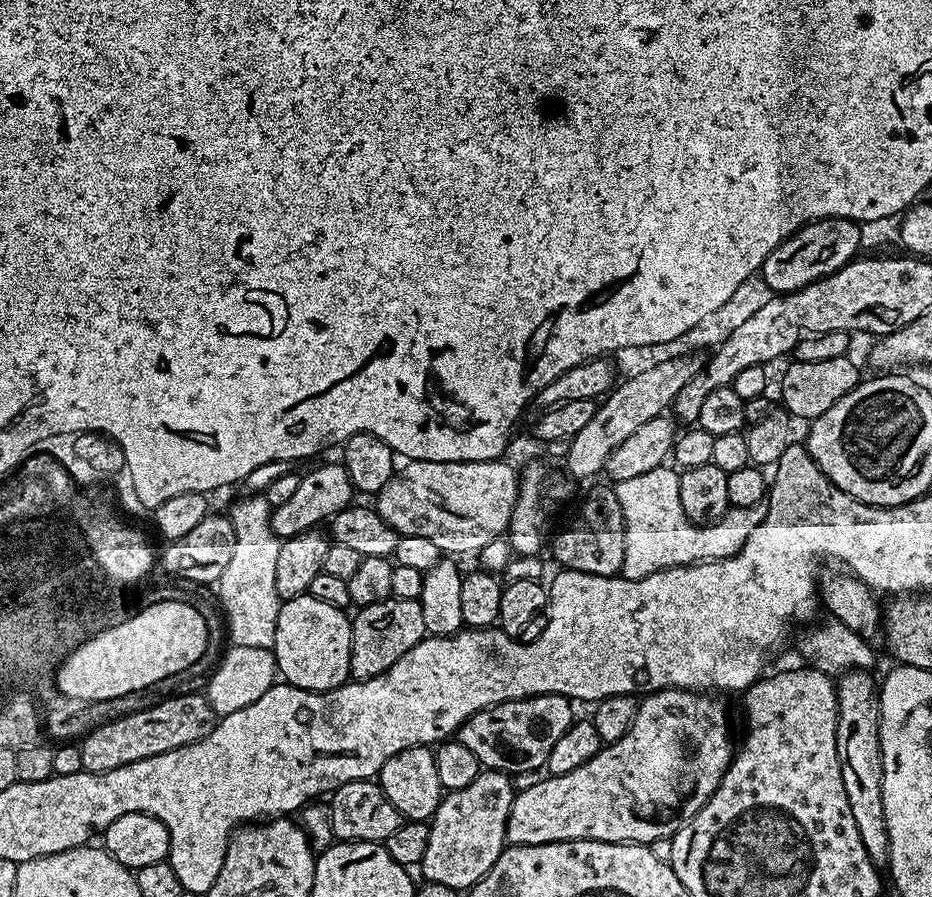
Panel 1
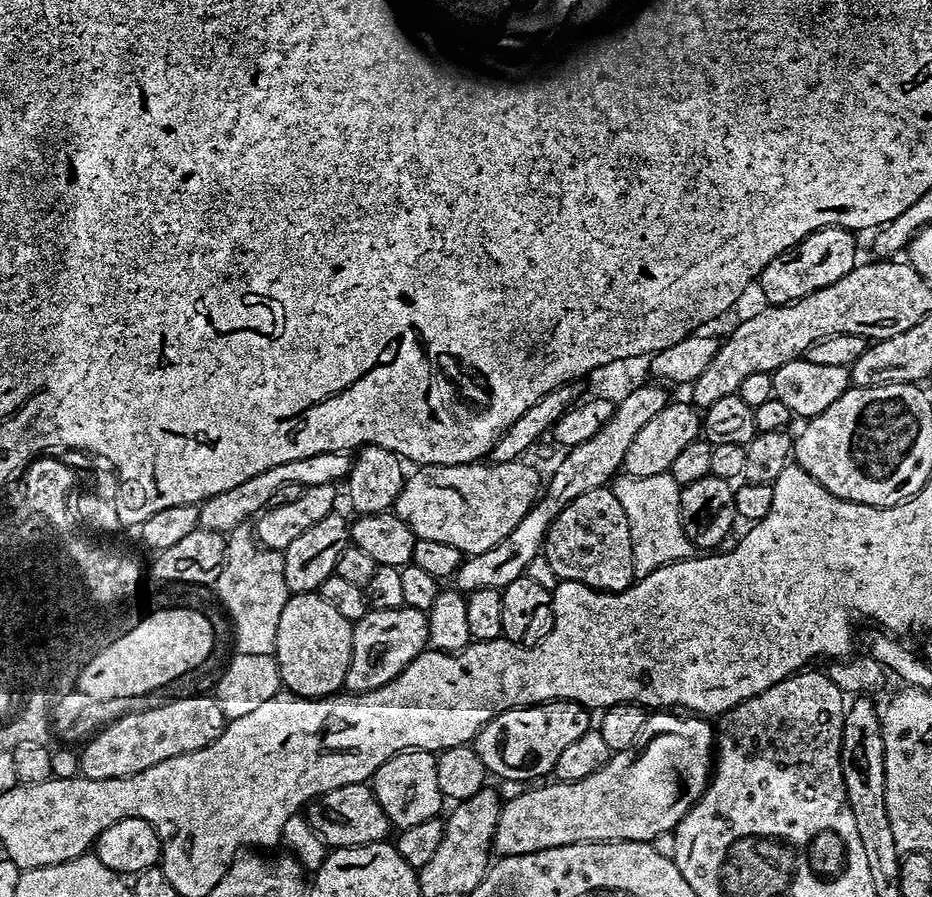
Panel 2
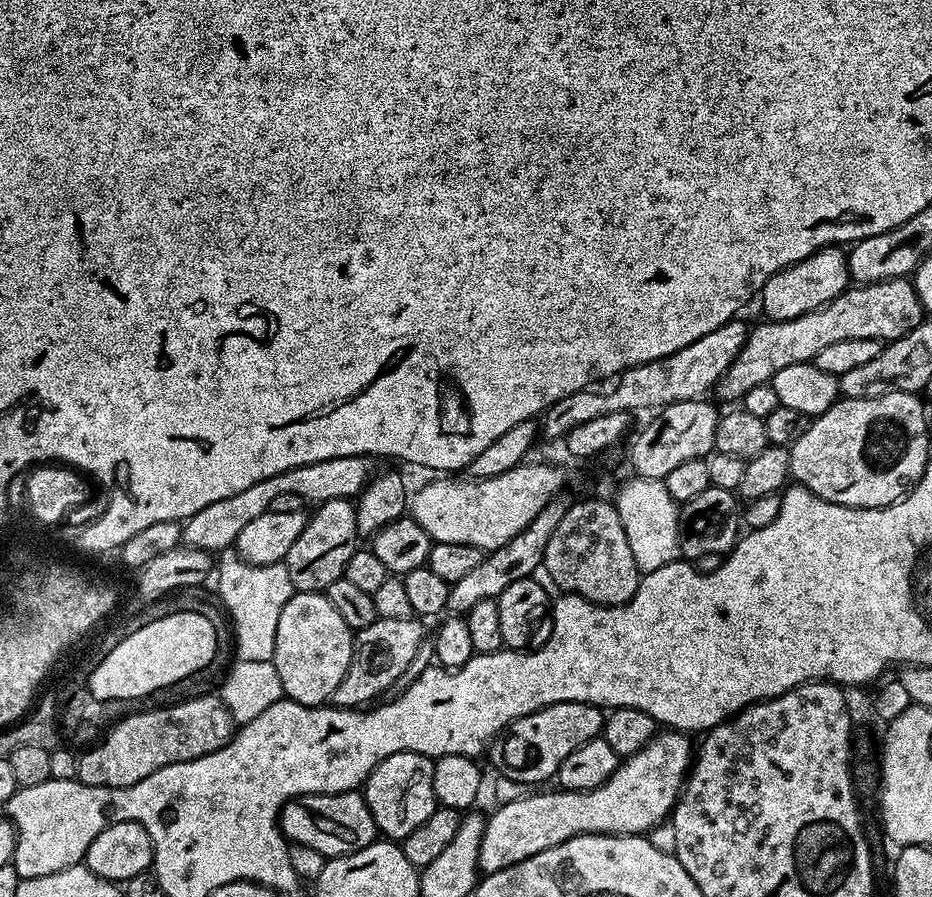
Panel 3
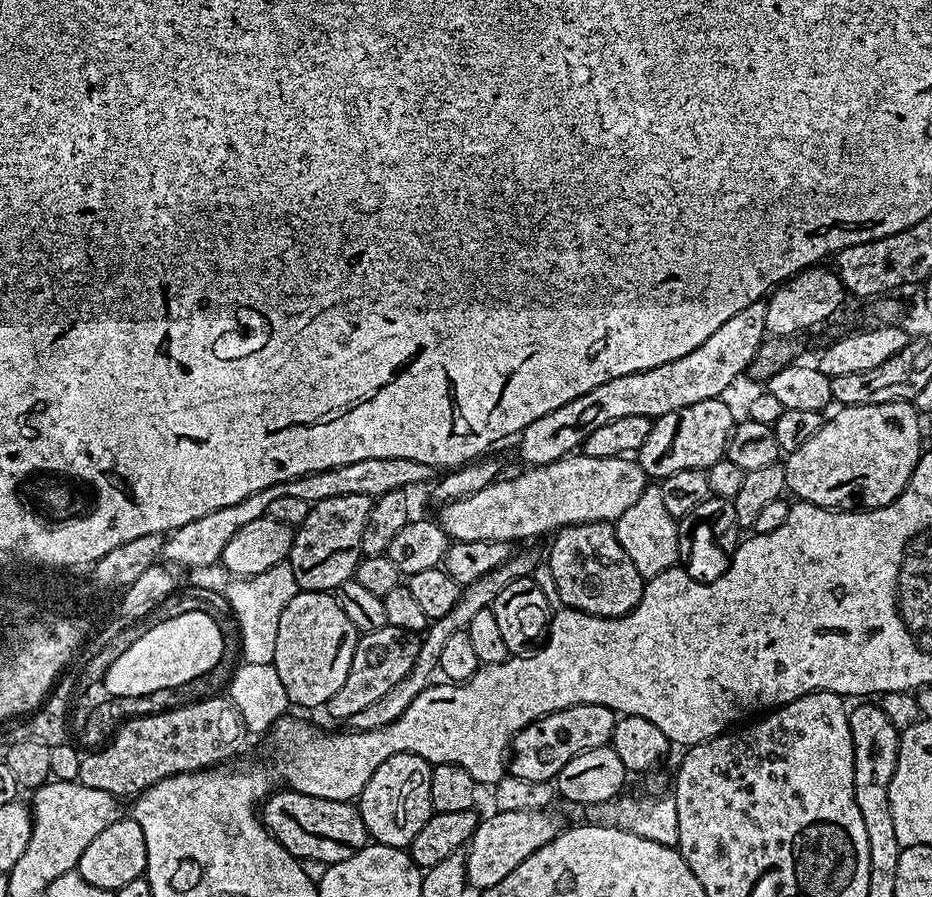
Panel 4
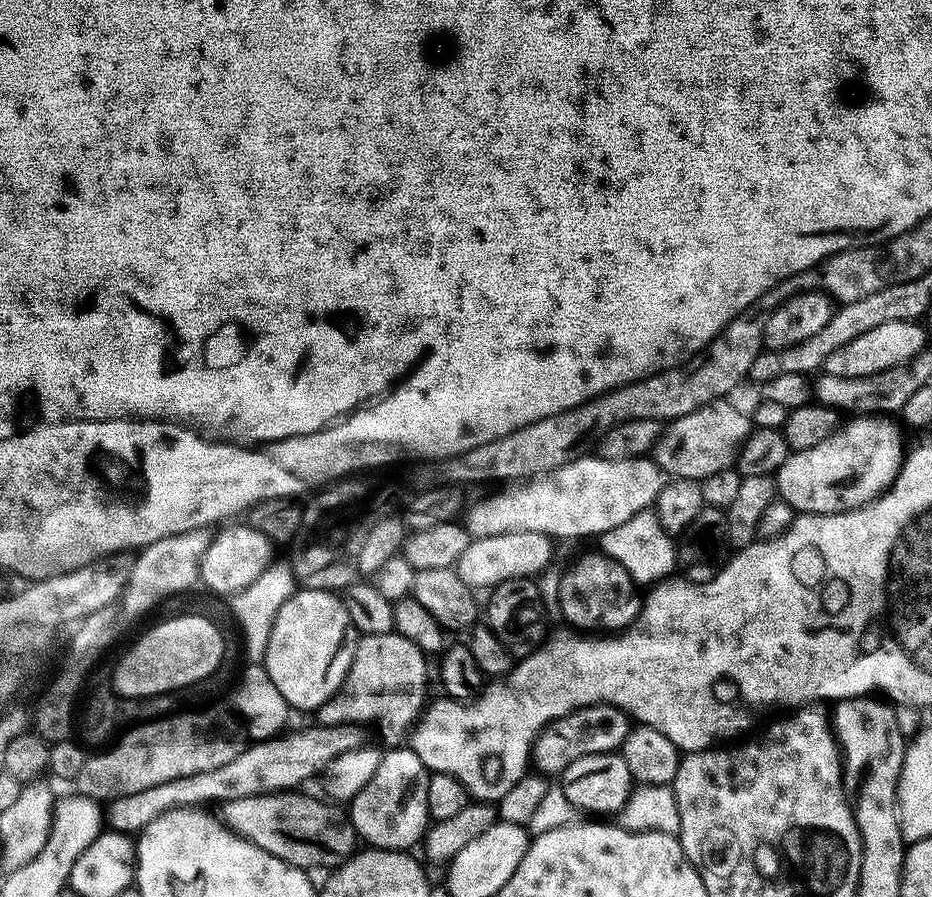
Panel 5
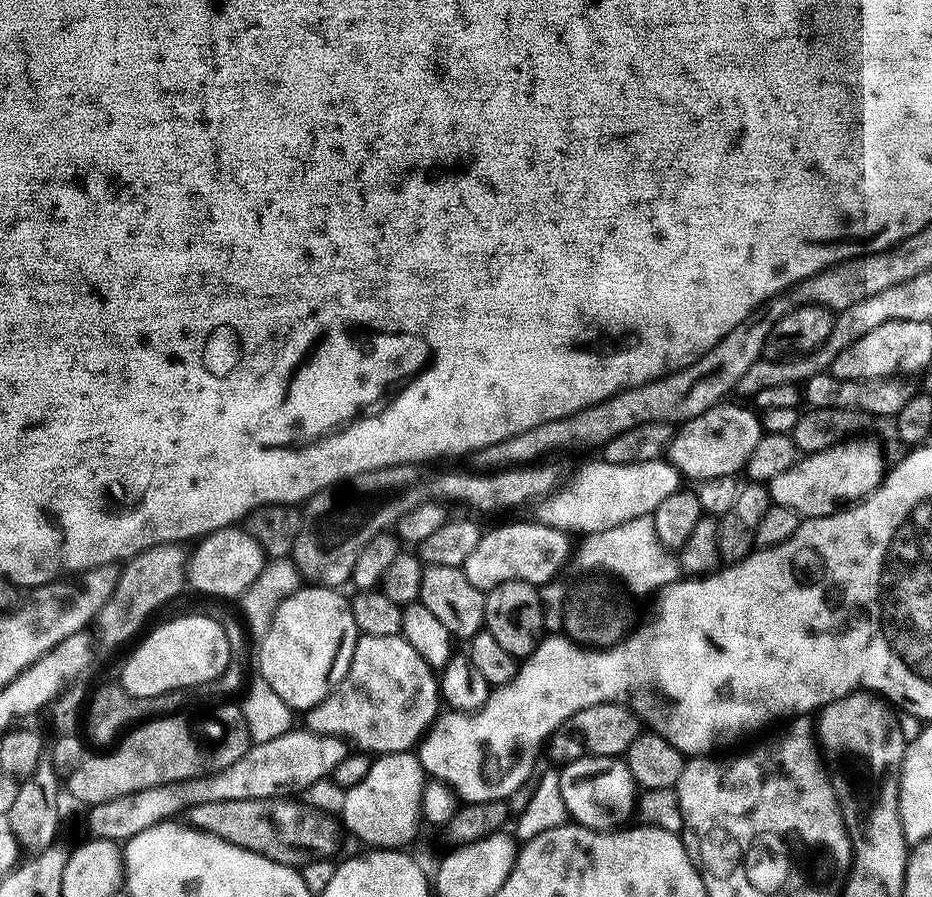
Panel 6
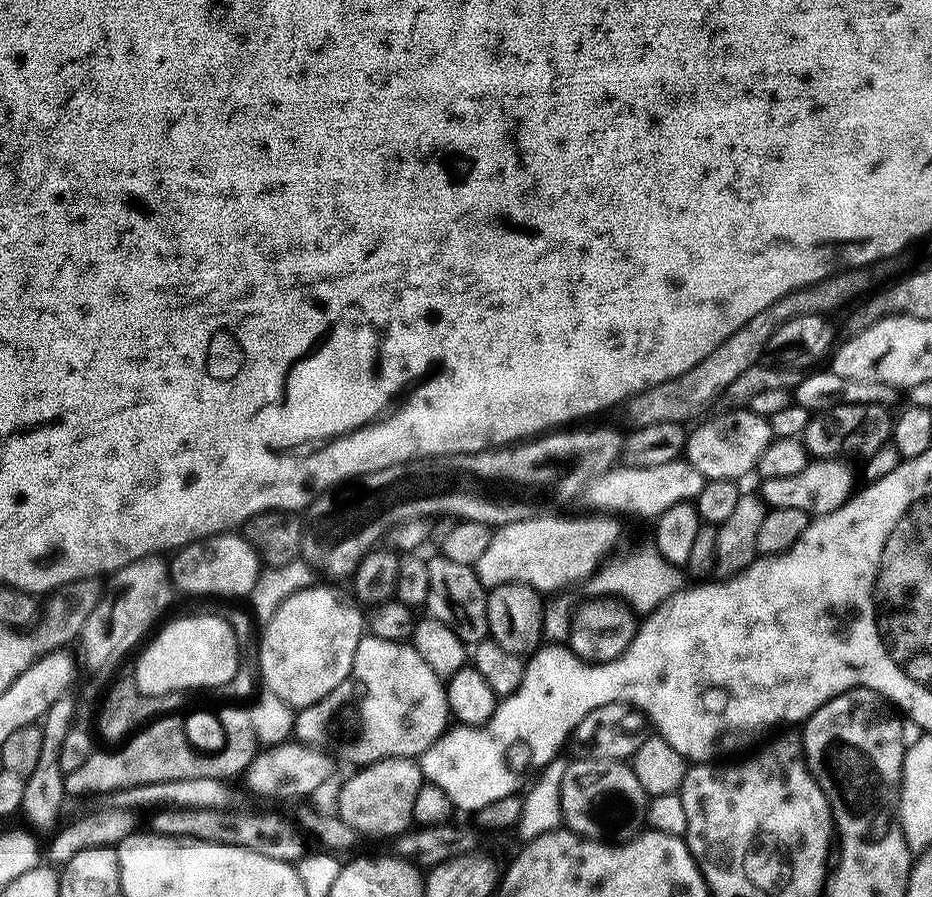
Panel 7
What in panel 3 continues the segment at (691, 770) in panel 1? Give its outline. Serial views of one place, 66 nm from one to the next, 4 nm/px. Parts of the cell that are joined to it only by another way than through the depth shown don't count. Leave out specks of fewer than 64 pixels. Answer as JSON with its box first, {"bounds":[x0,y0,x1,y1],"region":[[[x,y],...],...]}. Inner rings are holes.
{"bounds":[480,730,694,874],"region":[[[664,730],[652,737],[642,750],[638,750],[638,754],[627,757],[623,762],[617,763],[614,774],[610,774],[610,778],[605,784],[599,784],[597,788],[592,788],[588,792],[570,792],[567,790],[555,790],[556,792],[540,792],[544,790],[536,790],[533,796],[520,796],[517,800],[512,800],[509,804],[504,804],[497,810],[493,816],[487,817],[484,825],[484,833],[482,834],[482,846],[480,847],[480,872],[487,874],[489,872],[497,872],[506,866],[514,866],[518,862],[522,862],[526,858],[530,858],[534,854],[542,854],[542,850],[550,850],[550,846],[558,846],[562,842],[566,842],[575,836],[635,836],[647,834],[656,827],[657,824],[663,824],[672,815],[672,809],[676,807],[676,802],[680,798],[680,793],[684,791],[684,785],[690,775],[690,769],[694,763],[694,744],[691,744],[689,737],[685,733],[675,730]]]}

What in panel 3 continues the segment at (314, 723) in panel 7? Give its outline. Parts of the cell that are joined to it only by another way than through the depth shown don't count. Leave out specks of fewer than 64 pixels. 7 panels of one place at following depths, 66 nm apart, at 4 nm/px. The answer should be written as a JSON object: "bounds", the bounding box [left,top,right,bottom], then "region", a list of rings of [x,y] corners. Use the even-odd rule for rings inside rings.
{"bounds":[330,616,424,708],"region":[[[412,616],[404,618],[378,618],[370,626],[359,629],[352,641],[352,657],[350,666],[338,682],[338,686],[330,697],[331,703],[338,708],[360,708],[369,702],[375,701],[379,692],[384,692],[392,684],[392,656],[388,653],[388,640],[396,640],[396,652],[400,655],[401,665],[406,666],[411,662],[420,640],[424,636],[424,628],[419,624],[419,619]]]}

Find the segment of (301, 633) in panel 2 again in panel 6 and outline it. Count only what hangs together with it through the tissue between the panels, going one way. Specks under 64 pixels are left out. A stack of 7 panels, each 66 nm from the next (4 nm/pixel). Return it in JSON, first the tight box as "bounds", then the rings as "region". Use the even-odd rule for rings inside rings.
{"bounds":[258,586,358,710],"region":[[[301,586],[278,606],[274,618],[270,622],[270,630],[259,641],[260,668],[258,675],[270,684],[279,698],[292,710],[307,710],[322,702],[335,688],[336,683],[344,679],[350,666],[350,658],[354,654],[354,646],[358,639],[354,614],[349,597],[335,588],[319,586]]]}

